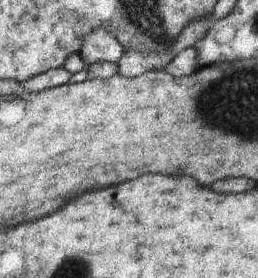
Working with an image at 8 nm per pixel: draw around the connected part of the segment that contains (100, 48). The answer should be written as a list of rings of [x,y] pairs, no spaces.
[[[98,27],[94,31],[90,31],[84,41],[82,41],[82,49],[80,49],[80,55],[85,64],[93,63],[117,63],[122,57],[124,48],[116,37],[106,31],[104,27]]]

